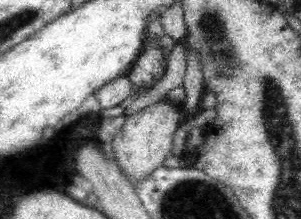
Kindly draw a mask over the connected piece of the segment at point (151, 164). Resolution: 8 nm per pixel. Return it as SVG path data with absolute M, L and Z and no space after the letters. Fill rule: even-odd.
M166 100L126 116L124 125L111 143L114 160L129 182L144 182L163 165L163 160L171 155L173 133L179 128L179 124L181 124L181 105Z

